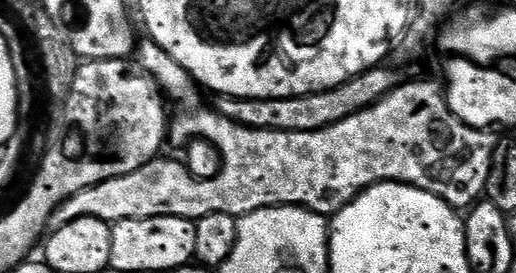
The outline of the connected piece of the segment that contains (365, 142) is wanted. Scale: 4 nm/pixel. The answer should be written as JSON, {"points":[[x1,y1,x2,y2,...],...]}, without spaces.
{"points":[[146,38,143,41,143,44,141,41,136,48,137,67,152,77,171,101,174,99,178,104,186,104,186,109,175,120,173,117,169,121,169,135,179,136,180,139,187,140,186,142,207,140,210,144,215,144,218,153,222,155,222,170,216,174,216,178,198,180,181,159,155,158,140,166,140,170,132,170,132,174,108,178,68,198,54,211,52,224,55,229,63,228,68,222,80,218,100,218,111,226,122,220,165,216,197,222,206,216,207,210,221,210,224,214,241,218,261,208,287,206,307,208,317,216,333,218,341,208,351,204,365,188,371,188,373,184,411,184,413,188,436,194,459,210,469,209,475,202,483,199,494,161,494,149,500,143,499,137,494,137,497,135,490,130,467,128,462,119,450,109,441,83,433,84,430,80,416,80,412,84,401,83,376,106,354,114,344,122,336,122,315,132,277,132,245,128,213,107,205,108,198,101,199,85,187,74,184,66,177,64,154,40]]}

